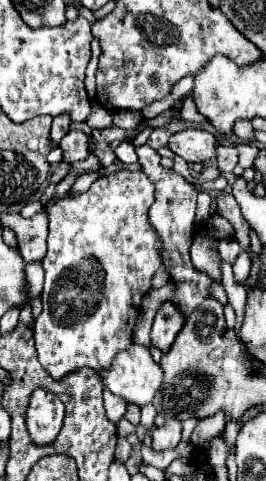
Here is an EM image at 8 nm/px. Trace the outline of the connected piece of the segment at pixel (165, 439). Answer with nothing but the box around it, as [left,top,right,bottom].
[153,419,181,451]

